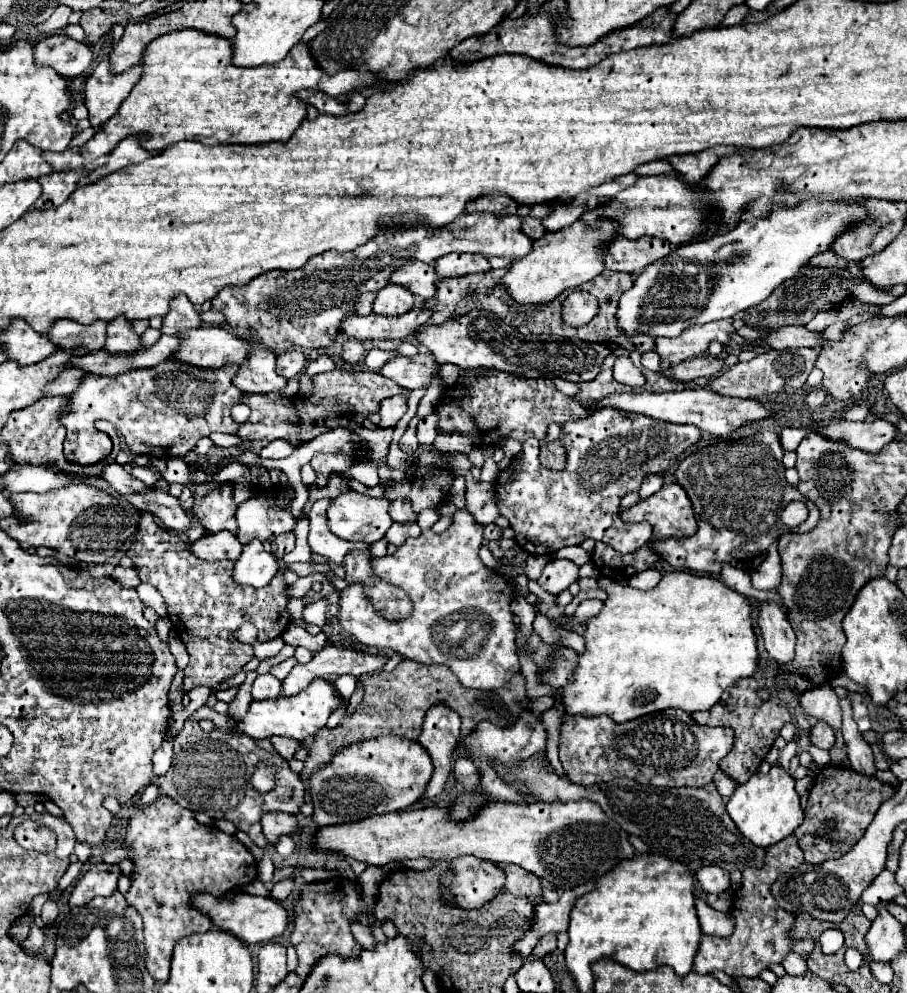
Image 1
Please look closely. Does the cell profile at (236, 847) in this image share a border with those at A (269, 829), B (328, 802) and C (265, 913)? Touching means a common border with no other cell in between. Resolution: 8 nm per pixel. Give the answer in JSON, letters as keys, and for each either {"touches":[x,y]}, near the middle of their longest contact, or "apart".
{"A":"apart","B":"apart","C":{"touches":[203,911]}}

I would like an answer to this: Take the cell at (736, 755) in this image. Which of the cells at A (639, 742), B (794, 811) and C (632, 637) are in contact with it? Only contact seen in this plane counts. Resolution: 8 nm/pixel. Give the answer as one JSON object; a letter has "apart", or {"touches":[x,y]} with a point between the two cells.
{"A":{"touches":[718,726]},"B":{"touches":[748,779]},"C":{"touches":[722,694]}}

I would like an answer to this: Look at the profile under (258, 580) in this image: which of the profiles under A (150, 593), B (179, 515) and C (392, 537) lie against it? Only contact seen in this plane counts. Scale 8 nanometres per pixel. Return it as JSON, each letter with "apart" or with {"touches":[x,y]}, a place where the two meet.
{"A":"apart","B":"apart","C":"apart"}

